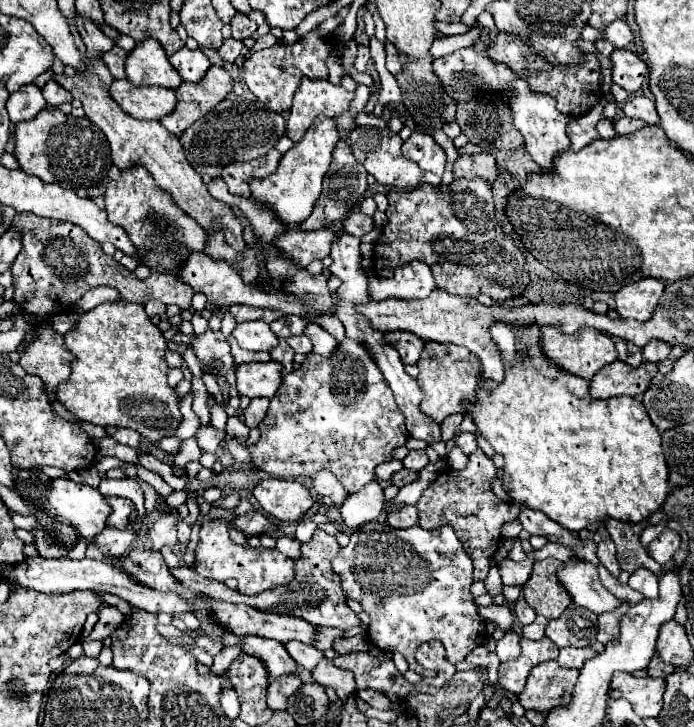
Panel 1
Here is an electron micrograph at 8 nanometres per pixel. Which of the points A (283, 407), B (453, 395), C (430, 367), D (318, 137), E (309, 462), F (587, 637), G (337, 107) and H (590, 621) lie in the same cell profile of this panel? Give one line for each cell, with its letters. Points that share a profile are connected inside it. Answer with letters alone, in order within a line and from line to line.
A E
B C
D
F H
G

